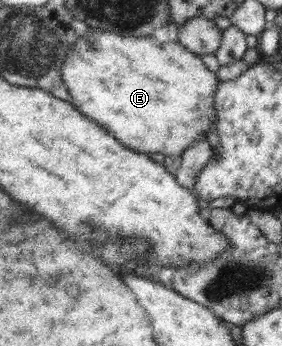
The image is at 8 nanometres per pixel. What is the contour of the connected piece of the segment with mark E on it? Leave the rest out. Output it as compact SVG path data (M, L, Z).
M92 31L82 37L70 51L62 70L63 80L72 94L72 104L111 133L121 144L141 154L161 153L174 158L188 145L205 137L214 123L214 94L218 79L201 63L199 55L178 42L157 42L151 35L132 37L114 31Z

